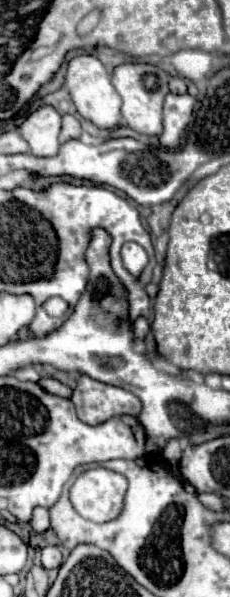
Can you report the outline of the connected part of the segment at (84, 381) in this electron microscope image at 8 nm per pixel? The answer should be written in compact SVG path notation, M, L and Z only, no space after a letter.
M79 376L71 402L77 408L77 416L87 424L99 424L111 416L137 416L141 402L129 390L101 384L89 376Z

